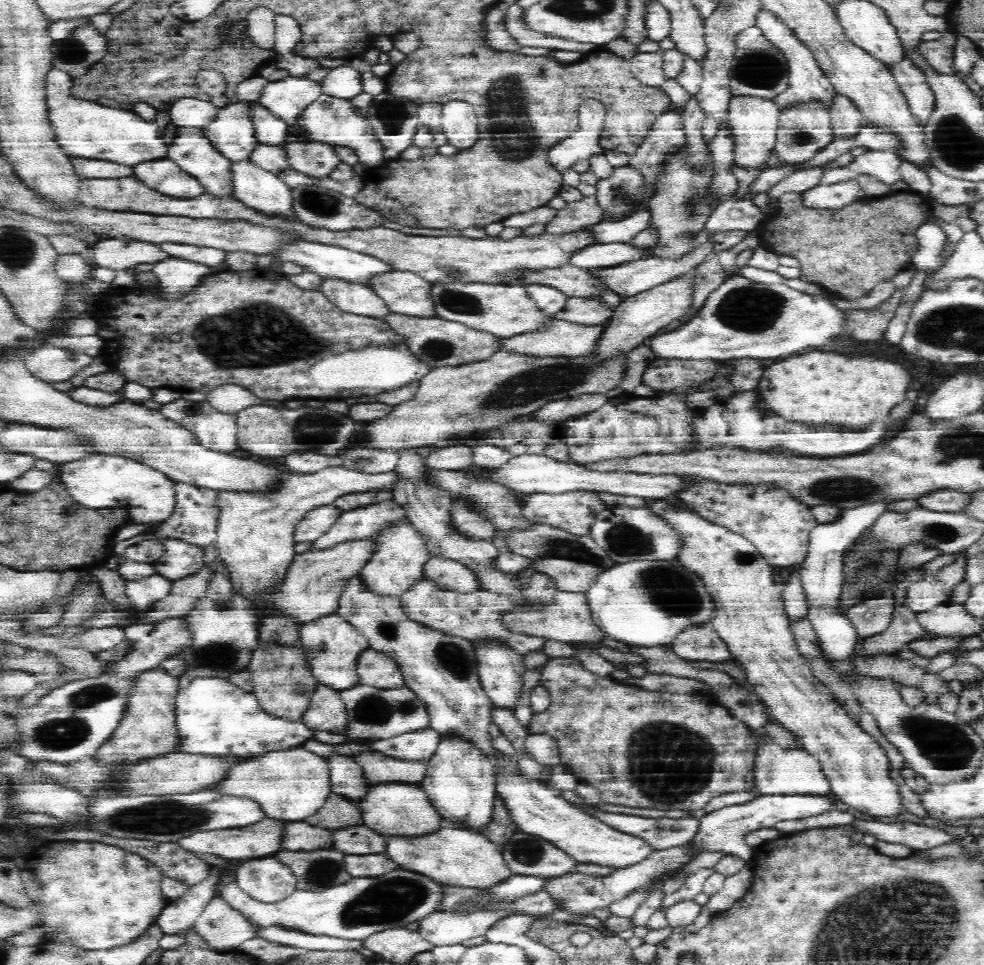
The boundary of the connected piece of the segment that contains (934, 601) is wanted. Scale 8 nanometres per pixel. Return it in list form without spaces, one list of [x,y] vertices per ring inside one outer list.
[[[968,550],[955,554],[953,562],[940,566],[908,588],[906,605],[914,612],[928,612],[937,606],[952,603],[954,589],[967,582]]]

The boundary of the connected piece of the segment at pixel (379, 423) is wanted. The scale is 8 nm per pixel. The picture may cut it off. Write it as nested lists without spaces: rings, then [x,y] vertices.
[[[500,350],[498,354],[495,354],[490,359],[479,362],[472,363],[469,365],[463,365],[460,367],[444,367],[437,368],[436,370],[429,371],[419,380],[419,389],[416,396],[412,397],[412,400],[404,402],[404,404],[396,405],[394,412],[388,414],[386,418],[382,420],[376,420],[372,422],[370,428],[367,428],[368,432],[365,434],[370,434],[370,436],[363,436],[363,438],[372,438],[371,444],[379,446],[380,448],[385,448],[386,450],[400,450],[407,445],[407,448],[417,448],[420,446],[433,445],[438,440],[446,439],[450,437],[450,434],[458,434],[460,430],[486,430],[486,428],[496,429],[505,423],[515,421],[519,418],[525,418],[532,415],[536,410],[542,408],[542,406],[548,405],[552,401],[557,400],[568,400],[575,399],[579,396],[584,395],[606,395],[610,390],[622,386],[624,378],[626,378],[626,372],[628,372],[628,353],[616,353],[610,354],[610,356],[605,356],[599,352],[599,350],[592,350],[591,352],[585,353],[584,355],[578,356],[538,356],[534,353],[516,353],[516,350]]]

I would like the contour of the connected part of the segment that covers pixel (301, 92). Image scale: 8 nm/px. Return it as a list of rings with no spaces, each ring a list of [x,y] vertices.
[[[287,77],[284,80],[269,82],[262,91],[259,104],[282,119],[287,125],[292,124],[304,109],[321,95],[318,81],[309,77]]]

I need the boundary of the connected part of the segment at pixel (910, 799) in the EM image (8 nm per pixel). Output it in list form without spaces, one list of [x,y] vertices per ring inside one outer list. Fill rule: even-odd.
[[[904,783],[898,785],[897,788],[901,811],[899,814],[880,817],[861,811],[860,814],[856,814],[856,818],[860,818],[860,822],[881,822],[884,824],[920,822],[922,825],[938,826],[938,824],[932,824],[932,820],[924,820],[926,817],[924,807],[920,806],[920,798],[916,793],[911,792]]]

